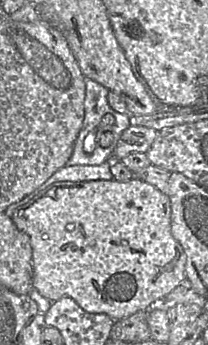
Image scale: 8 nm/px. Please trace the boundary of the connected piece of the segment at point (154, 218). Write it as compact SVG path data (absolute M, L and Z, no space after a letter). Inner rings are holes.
M132 178L128 181L93 180L84 182L58 182L50 187L42 196L23 208L32 247L33 289L43 297L54 302L62 298L71 298L88 313L102 313L113 320L124 319L139 311L151 309L158 301L168 295L175 287L186 279L186 254L171 233L171 205L167 194L157 187Z

